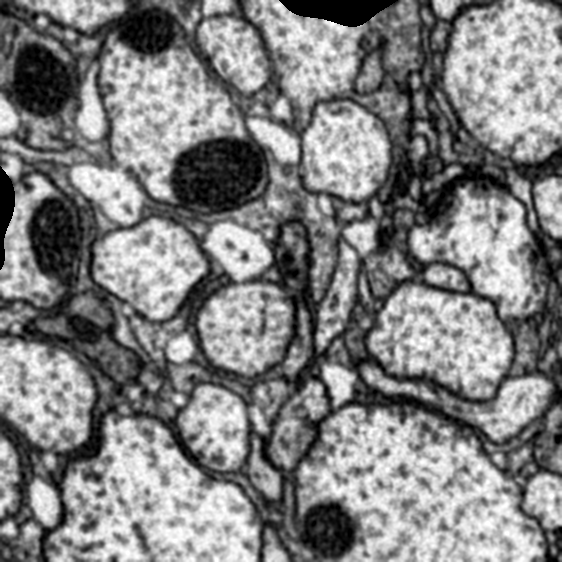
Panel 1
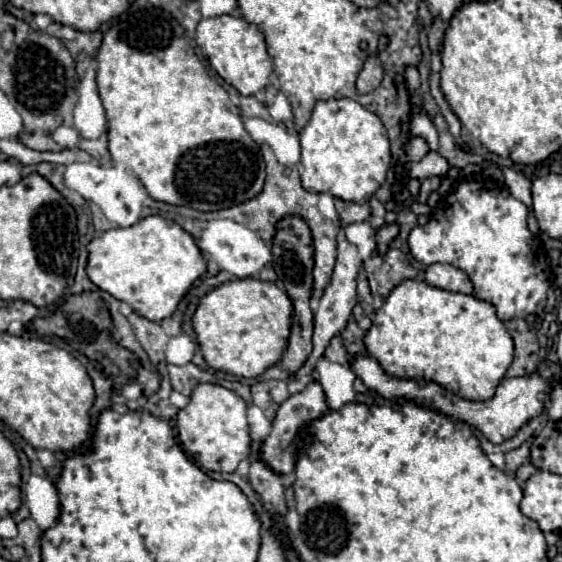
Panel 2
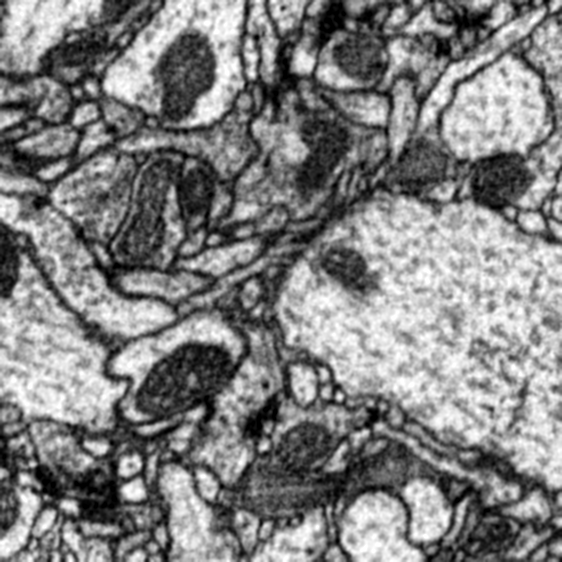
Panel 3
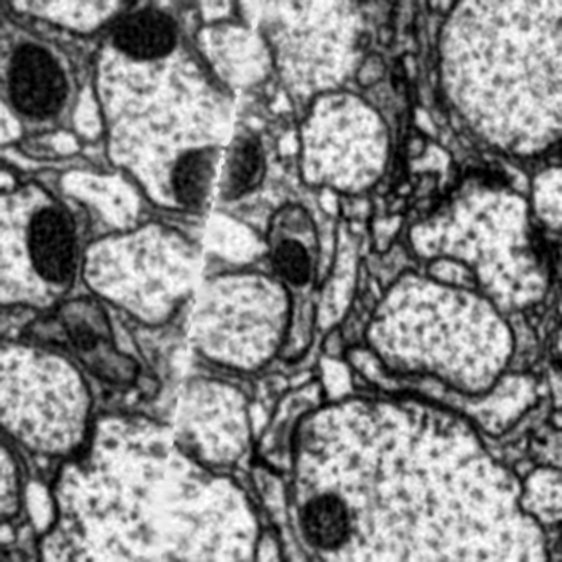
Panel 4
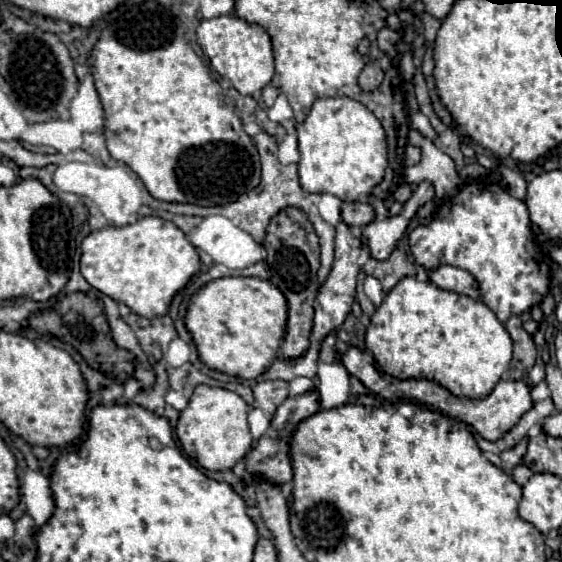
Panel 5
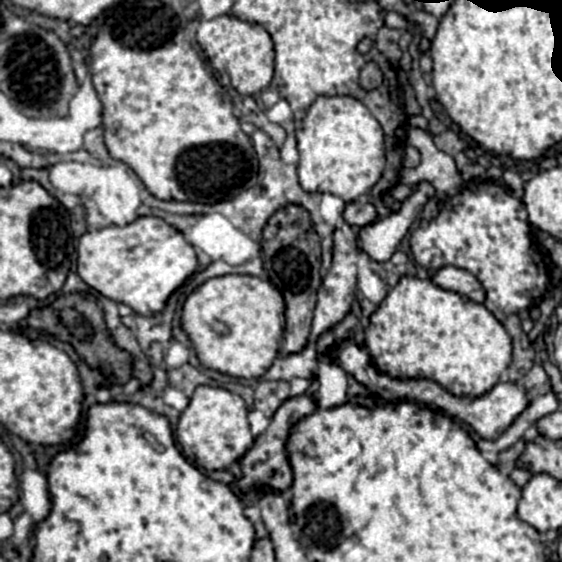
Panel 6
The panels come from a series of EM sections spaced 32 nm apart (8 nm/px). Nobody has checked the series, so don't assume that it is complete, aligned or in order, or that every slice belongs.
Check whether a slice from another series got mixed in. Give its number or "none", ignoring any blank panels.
3

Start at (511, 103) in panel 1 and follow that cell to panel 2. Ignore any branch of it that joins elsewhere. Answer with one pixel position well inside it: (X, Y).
(516, 81)

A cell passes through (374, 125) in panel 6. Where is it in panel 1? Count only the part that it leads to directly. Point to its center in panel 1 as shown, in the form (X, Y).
(346, 151)

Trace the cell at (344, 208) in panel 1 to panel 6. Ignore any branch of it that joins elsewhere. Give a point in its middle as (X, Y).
(359, 215)

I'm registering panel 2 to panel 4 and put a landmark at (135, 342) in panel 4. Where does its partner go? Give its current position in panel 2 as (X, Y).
(136, 336)

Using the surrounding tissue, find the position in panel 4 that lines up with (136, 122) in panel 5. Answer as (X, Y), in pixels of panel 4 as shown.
(135, 128)

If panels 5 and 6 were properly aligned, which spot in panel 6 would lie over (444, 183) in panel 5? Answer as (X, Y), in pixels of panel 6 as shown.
(444, 183)

